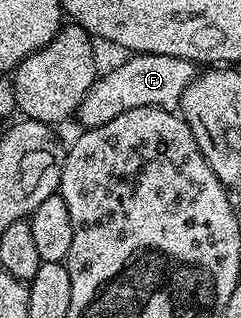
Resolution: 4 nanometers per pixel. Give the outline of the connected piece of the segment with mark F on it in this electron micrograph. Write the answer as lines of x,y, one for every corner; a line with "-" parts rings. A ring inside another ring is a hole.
135,53
125,58
115,69
101,74
92,83
88,95
80,103
76,114
79,126
95,129
116,115
124,115
124,111
132,111
136,107
156,107
157,109
177,110
181,103
184,89
196,76
195,62
176,59
172,55
152,55
151,53

